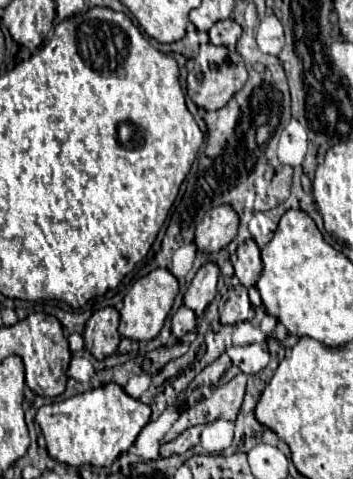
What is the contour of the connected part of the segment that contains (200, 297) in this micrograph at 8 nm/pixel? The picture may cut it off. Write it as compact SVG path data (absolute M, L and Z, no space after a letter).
M205 263L193 277L187 293L185 293L185 305L201 317L209 303L215 299L217 293L217 279L219 279L219 267L217 263Z

